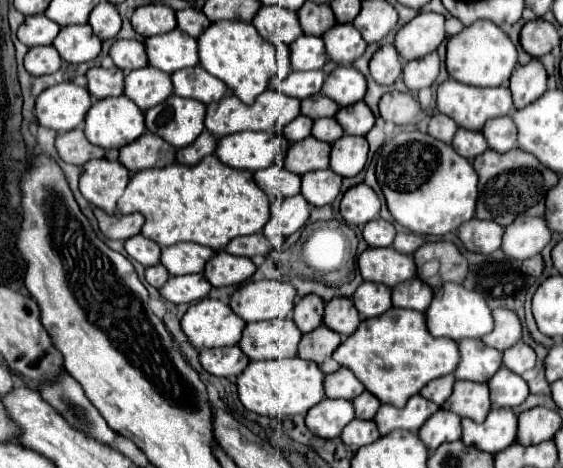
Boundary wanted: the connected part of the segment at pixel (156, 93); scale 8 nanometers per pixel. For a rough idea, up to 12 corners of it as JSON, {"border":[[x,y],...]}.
{"border":[[150,65],[124,77],[124,95],[148,111],[172,95],[170,75]]}

